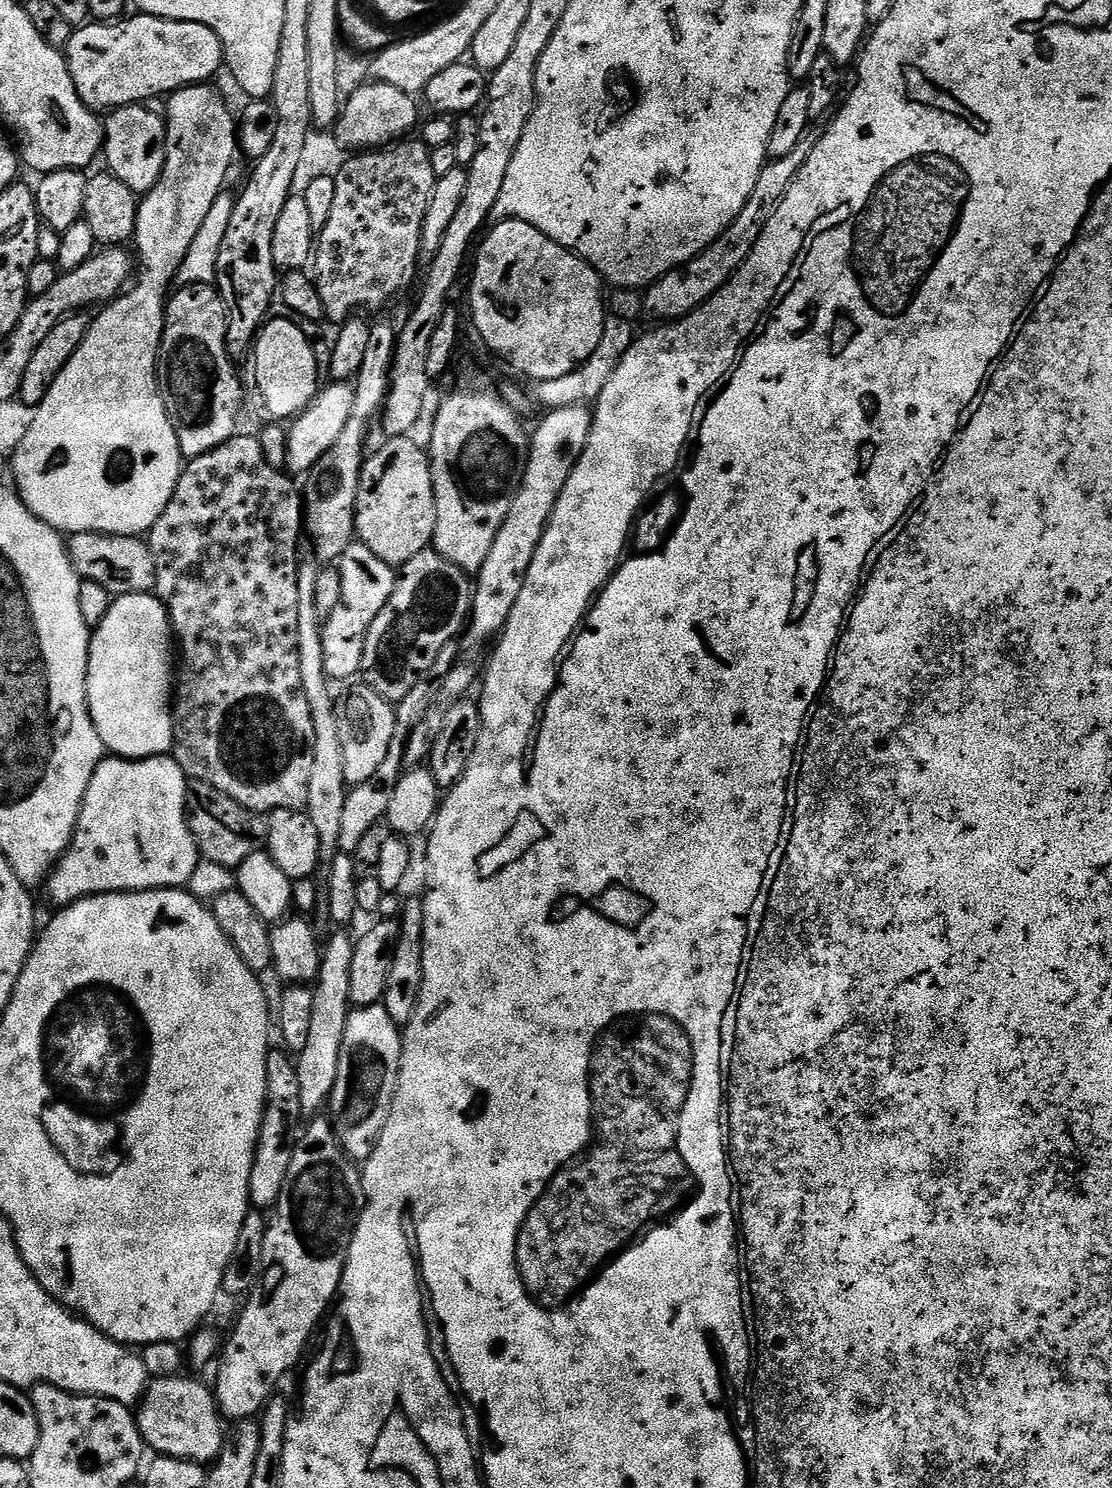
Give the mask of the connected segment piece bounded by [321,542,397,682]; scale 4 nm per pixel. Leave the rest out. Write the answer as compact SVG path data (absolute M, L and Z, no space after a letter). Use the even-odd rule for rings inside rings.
M359 542L349 544L347 550L340 555L338 571L342 578L342 598L323 621L321 634L325 674L332 682L361 675L366 634L374 618L382 614L382 606L390 602L390 594L394 594L397 577L393 565L382 562L378 554L374 554L366 545Z

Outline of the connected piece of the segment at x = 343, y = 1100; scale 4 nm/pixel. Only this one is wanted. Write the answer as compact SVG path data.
M383 1003L371 1004L365 1008L353 1007L346 1018L346 1038L342 1040L342 1054L338 1058L338 1082L334 1082L334 1090L330 1101L330 1119L336 1131L338 1142L344 1152L357 1162L363 1162L374 1154L378 1138L386 1126L386 1118L390 1118L390 1110L396 1093L396 1083L400 1072L399 1057L404 1049L401 1025L390 1018Z

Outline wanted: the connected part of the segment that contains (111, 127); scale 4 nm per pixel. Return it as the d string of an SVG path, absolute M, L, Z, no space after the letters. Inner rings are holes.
M128 104L107 113L106 135L102 145L103 159L108 159L107 167L113 176L117 176L126 186L130 186L137 194L147 194L156 187L160 175L164 172L164 158L168 150L168 126L163 115L151 112L151 107L144 104Z

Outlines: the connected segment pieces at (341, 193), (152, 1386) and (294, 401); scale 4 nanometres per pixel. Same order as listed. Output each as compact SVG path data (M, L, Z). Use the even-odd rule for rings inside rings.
M416 138L405 139L403 142L393 143L391 146L385 146L379 150L364 150L361 156L353 155L351 159L346 162L339 175L335 177L337 182L337 193L334 199L333 209L330 210L329 220L326 222L324 228L319 229L318 232L318 247L314 252L314 268L316 264L316 272L314 271L314 283L316 288L320 291L320 297L324 303L325 313L329 317L333 316L336 322L343 322L356 312L359 308L384 308L392 299L395 298L399 292L404 292L416 280L416 267L422 261L421 248L424 242L424 223L428 214L428 207L434 198L434 190L436 189L436 181L438 179L438 171L432 165L432 156L434 156L433 149L429 148L424 143L423 139Z
M187 1374L153 1379L144 1389L135 1417L145 1445L161 1456L194 1460L197 1464L208 1466L219 1456L226 1443L226 1424L216 1405L215 1391L200 1380L191 1380Z
M269 319L254 341L256 384L260 387L260 396L264 399L269 414L272 415L269 417L280 422L299 416L316 399L316 393L322 384L316 352L312 349L307 334L295 324L295 319L292 320Z

